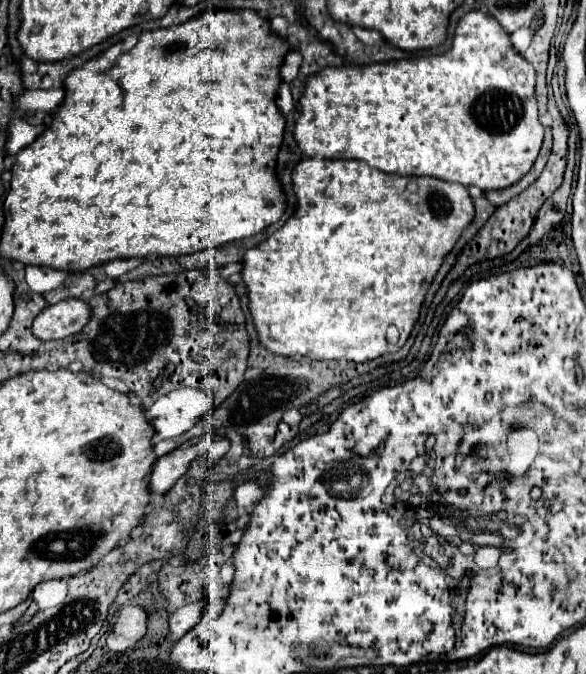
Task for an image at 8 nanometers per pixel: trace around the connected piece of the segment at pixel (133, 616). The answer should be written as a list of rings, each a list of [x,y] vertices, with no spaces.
[[[128,604],[120,608],[118,620],[106,638],[112,652],[122,652],[132,648],[146,634],[146,612],[140,606]]]

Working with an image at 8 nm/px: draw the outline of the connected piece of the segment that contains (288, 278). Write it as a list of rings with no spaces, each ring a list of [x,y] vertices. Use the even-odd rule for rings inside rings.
[[[304,158],[296,164],[292,170],[292,186],[296,196],[296,210],[286,220],[286,224],[276,230],[272,236],[268,236],[258,246],[250,248],[242,256],[242,280],[248,290],[248,310],[258,334],[260,344],[274,354],[286,356],[286,358],[314,358],[314,360],[354,360],[354,362],[366,362],[374,360],[380,354],[396,352],[406,338],[410,336],[414,322],[420,314],[420,304],[426,296],[426,290],[436,276],[444,256],[452,250],[462,230],[472,222],[474,218],[474,206],[472,198],[468,196],[468,190],[460,184],[444,182],[440,178],[428,178],[428,176],[400,176],[400,174],[386,174],[382,170],[370,168],[366,162],[360,160],[316,160],[316,158]],[[394,326],[398,330],[398,342],[390,346],[388,342],[388,328]]]

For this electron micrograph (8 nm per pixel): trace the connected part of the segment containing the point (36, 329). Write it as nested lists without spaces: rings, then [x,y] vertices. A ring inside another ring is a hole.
[[[68,298],[46,306],[32,322],[32,334],[40,340],[58,340],[76,334],[90,318],[90,306],[84,300]]]

